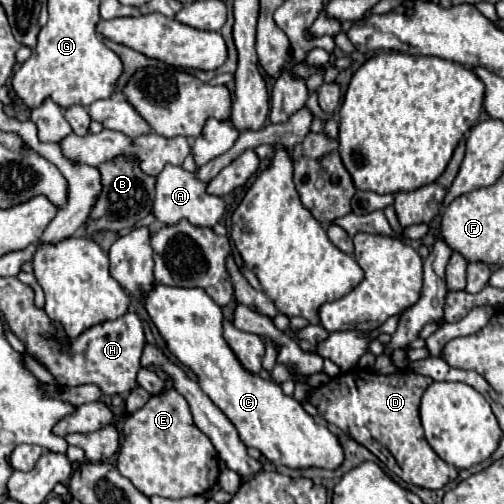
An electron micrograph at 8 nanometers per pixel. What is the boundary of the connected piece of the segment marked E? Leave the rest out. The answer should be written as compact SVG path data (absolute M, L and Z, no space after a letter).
M168 390L164 394L152 396L144 408L136 410L128 416L124 428L122 428L122 446L118 452L118 470L122 476L126 476L144 496L164 496L164 498L186 498L186 496L198 496L204 494L208 488L212 488L218 482L220 470L218 470L218 452L210 444L210 438L202 434L196 424L192 422L190 408L186 404L186 398L178 394L176 390Z

